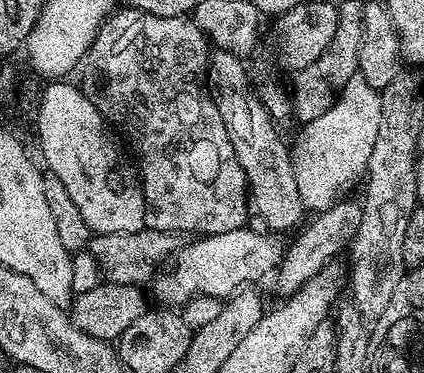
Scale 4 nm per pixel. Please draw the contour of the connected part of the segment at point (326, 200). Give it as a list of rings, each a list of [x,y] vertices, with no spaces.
[[[362,73],[349,77],[349,81],[339,90],[339,95],[321,117],[302,128],[299,140],[290,148],[293,165],[293,176],[296,177],[297,190],[301,201],[308,212],[318,213],[329,209],[338,202],[341,193],[354,179],[362,180],[367,173],[369,157],[373,153],[373,144],[377,141],[377,129],[381,129],[381,97],[379,91]]]

